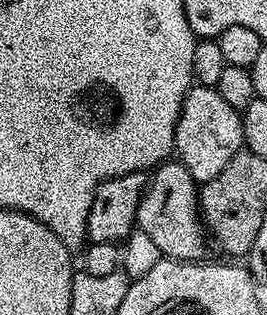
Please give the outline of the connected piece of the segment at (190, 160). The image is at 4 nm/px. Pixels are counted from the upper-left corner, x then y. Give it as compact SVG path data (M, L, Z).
M195 84L182 100L182 110L174 132L173 152L196 183L216 179L231 159L243 152L242 114L218 94L216 88Z

